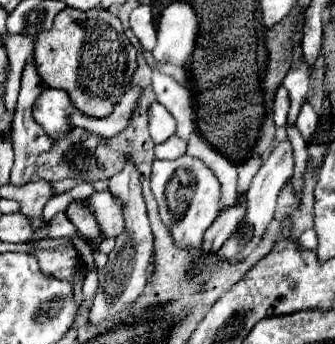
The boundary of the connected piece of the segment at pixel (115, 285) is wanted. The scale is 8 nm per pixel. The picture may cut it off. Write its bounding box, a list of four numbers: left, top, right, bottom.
[90,158,152,324]

